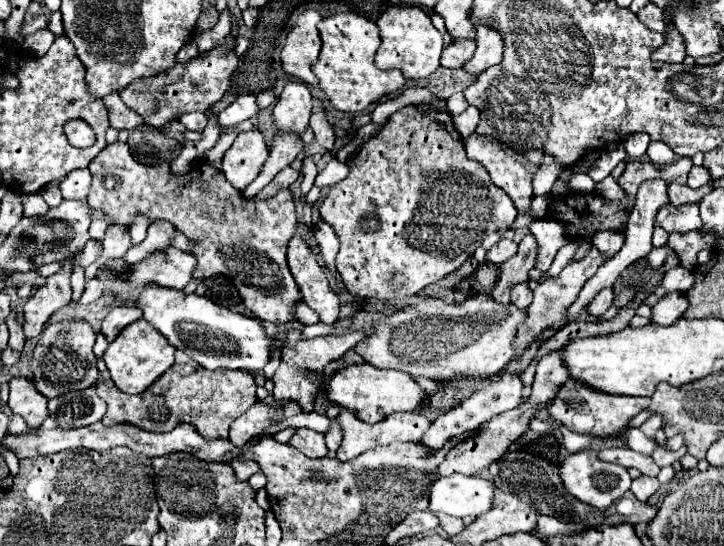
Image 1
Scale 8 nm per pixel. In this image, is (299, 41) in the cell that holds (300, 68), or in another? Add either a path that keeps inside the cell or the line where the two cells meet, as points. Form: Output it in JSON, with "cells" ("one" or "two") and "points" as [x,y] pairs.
{"cells":"one","points":[[298,55]]}

